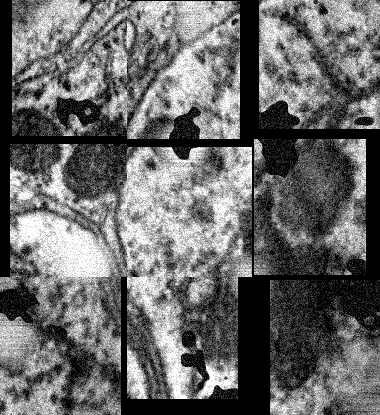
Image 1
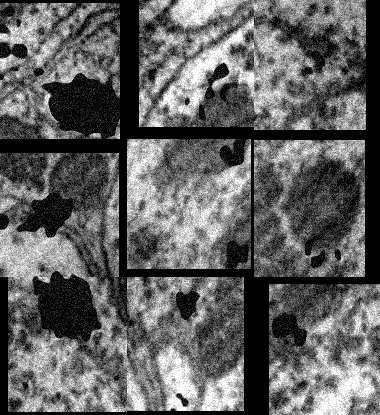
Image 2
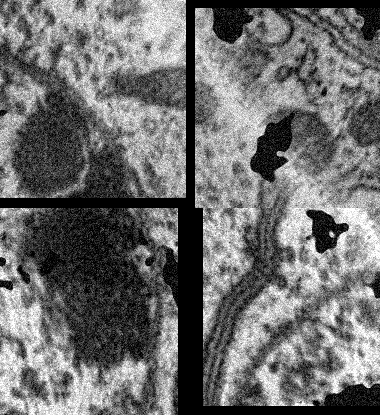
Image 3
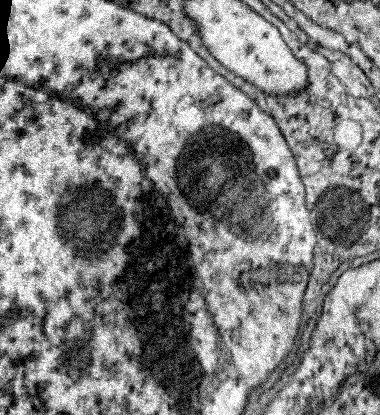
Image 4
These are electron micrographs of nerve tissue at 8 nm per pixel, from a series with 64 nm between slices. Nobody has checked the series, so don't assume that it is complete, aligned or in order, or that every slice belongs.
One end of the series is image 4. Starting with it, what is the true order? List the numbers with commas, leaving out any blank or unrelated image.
4, 2, 1, 3

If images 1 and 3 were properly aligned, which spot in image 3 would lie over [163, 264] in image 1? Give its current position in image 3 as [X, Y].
[215, 213]

